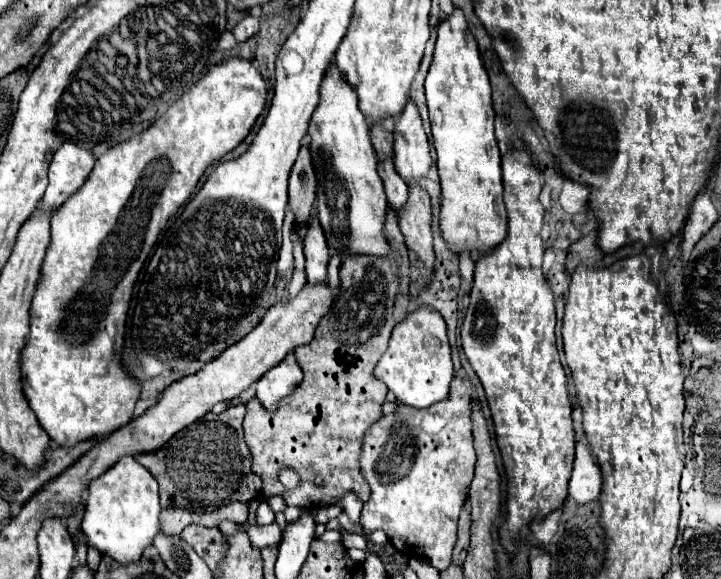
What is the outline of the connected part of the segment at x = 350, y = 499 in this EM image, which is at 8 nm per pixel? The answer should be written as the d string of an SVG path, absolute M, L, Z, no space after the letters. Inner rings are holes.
M352 492L352 494L342 494L338 500L336 500L336 504L340 504L342 506L342 510L350 516L350 520L352 522L358 522L358 518L360 518L360 510L362 510L362 500L358 500L358 496Z

